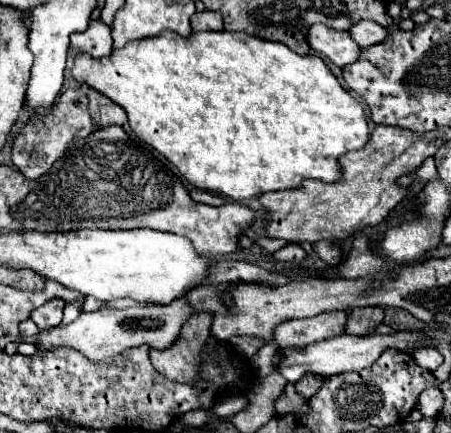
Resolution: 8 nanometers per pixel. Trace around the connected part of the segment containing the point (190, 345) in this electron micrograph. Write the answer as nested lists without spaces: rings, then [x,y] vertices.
[[[195,311],[181,327],[179,337],[167,349],[151,349],[151,363],[167,379],[193,383],[199,381],[201,349],[211,333],[213,315],[207,311]]]

